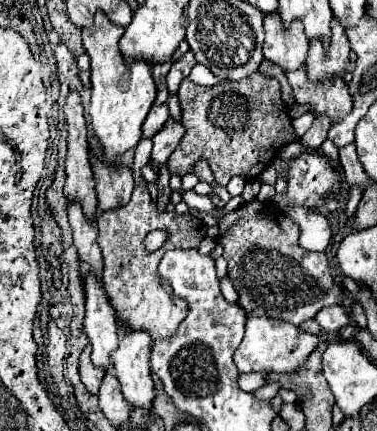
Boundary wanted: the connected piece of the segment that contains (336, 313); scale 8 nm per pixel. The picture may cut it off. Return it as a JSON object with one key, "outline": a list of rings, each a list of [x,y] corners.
{"outline":[[[330,306],[326,310],[320,310],[316,320],[326,332],[338,332],[342,326],[350,324],[350,314],[344,306]]]}

